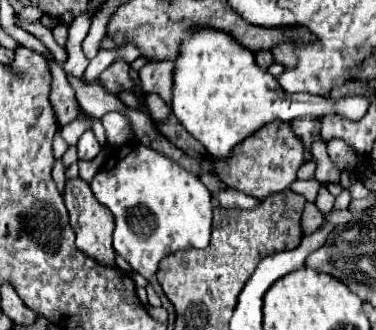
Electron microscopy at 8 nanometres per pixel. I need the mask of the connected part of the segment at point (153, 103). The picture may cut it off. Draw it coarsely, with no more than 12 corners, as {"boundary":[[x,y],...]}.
{"boundary":[[148,94],[146,102],[156,120],[170,114],[170,106],[158,94]]}

